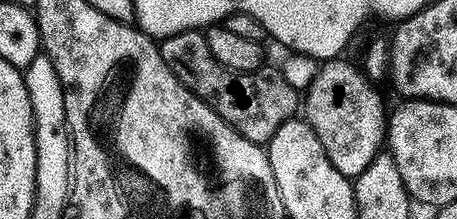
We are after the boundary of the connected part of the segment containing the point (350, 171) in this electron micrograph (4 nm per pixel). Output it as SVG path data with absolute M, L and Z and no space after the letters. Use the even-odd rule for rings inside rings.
M342 58L325 61L304 98L305 119L318 134L331 164L343 176L355 178L373 161L386 138L386 108L363 71Z

